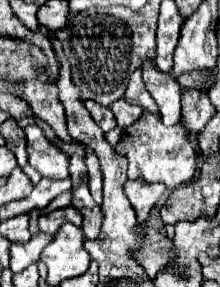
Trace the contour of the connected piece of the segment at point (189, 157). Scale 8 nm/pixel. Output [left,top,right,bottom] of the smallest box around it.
[114,113,196,189]

